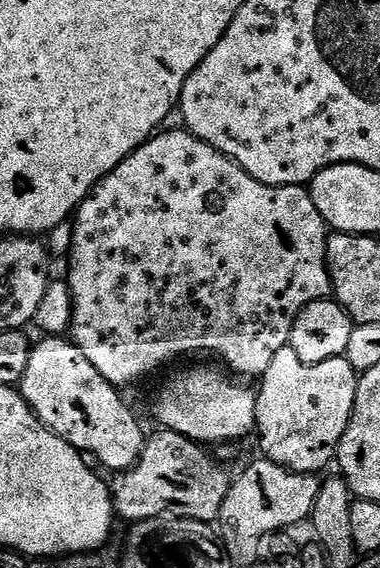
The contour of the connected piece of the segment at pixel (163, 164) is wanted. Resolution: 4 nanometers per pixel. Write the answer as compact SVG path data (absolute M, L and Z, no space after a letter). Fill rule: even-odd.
M163 130L151 137L143 143L136 152L131 152L125 158L125 162L121 162L121 166L117 166L108 174L104 180L96 184L95 189L91 191L89 196L83 200L79 206L79 211L73 217L71 224L71 243L69 251L71 251L71 261L67 264L67 275L65 281L71 292L71 325L69 329L70 339L81 350L81 354L85 354L85 358L89 358L89 362L93 362L93 366L97 366L97 374L101 374L101 378L105 378L110 384L114 384L116 388L126 389L126 384L135 384L138 380L143 380L146 376L151 376L154 372L162 370L166 364L171 364L174 360L179 360L182 356L195 356L198 352L212 352L219 361L222 362L236 377L247 378L243 376L255 376L254 378L262 378L265 370L269 370L269 365L273 362L277 350L288 347L291 343L291 331L293 330L293 322L297 318L297 314L301 314L301 310L305 310L305 306L309 306L309 302L314 300L326 300L332 295L331 276L327 272L327 237L329 229L327 224L321 218L321 214L317 210L317 206L313 206L313 198L310 191L306 187L294 184L293 186L269 186L257 182L257 178L253 178L248 174L242 166L235 160L229 159L224 152L218 152L213 146L209 146L201 138L197 138L193 133L186 130Z

